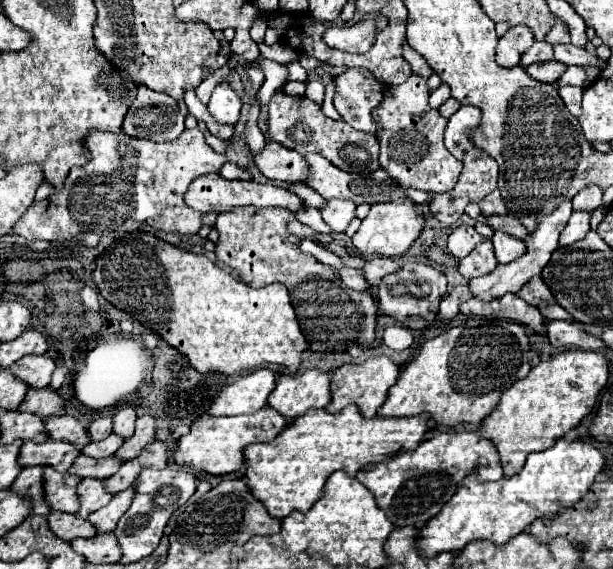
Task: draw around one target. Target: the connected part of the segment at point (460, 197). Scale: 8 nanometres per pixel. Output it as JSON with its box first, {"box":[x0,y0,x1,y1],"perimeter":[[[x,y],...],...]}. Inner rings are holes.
{"box":[430,105,498,225],"perimeter":[[[462,105],[450,119],[448,119],[448,127],[446,127],[446,137],[444,137],[444,143],[446,147],[452,151],[454,157],[458,157],[464,165],[462,173],[460,173],[460,179],[456,183],[456,187],[448,193],[442,193],[442,195],[434,195],[432,197],[432,203],[430,203],[430,213],[444,225],[452,225],[466,209],[468,203],[478,203],[480,199],[484,199],[486,195],[490,195],[490,191],[496,189],[496,183],[498,183],[498,165],[494,163],[494,159],[490,155],[486,155],[482,149],[478,149],[470,135],[478,129],[478,123],[482,119],[482,111],[474,105]]]}

